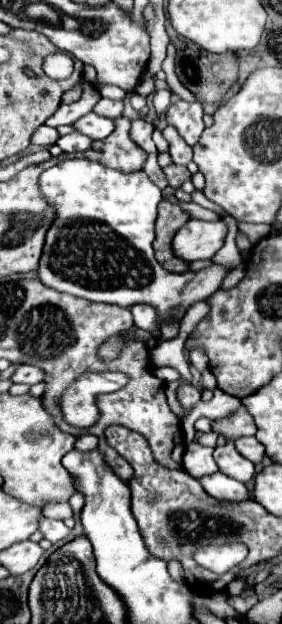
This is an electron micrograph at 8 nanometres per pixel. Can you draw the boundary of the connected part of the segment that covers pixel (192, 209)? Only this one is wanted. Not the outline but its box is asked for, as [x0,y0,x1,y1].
[179,202,219,220]

